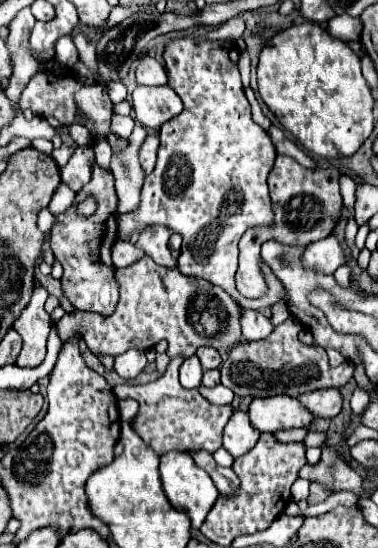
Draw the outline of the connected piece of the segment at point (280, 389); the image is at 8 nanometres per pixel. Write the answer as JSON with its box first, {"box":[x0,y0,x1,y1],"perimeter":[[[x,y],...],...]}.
{"box":[221,316,353,398],"perimeter":[[[291,316],[283,324],[279,324],[265,340],[237,344],[229,352],[229,358],[221,364],[221,384],[231,388],[237,396],[255,396],[255,398],[275,394],[287,394],[297,398],[299,394],[305,392],[321,388],[341,388],[343,384],[347,384],[353,376],[353,364],[345,360],[337,368],[331,368],[327,364],[327,354],[323,348],[299,342],[297,330],[301,328],[303,324],[299,324],[299,320]]]}

